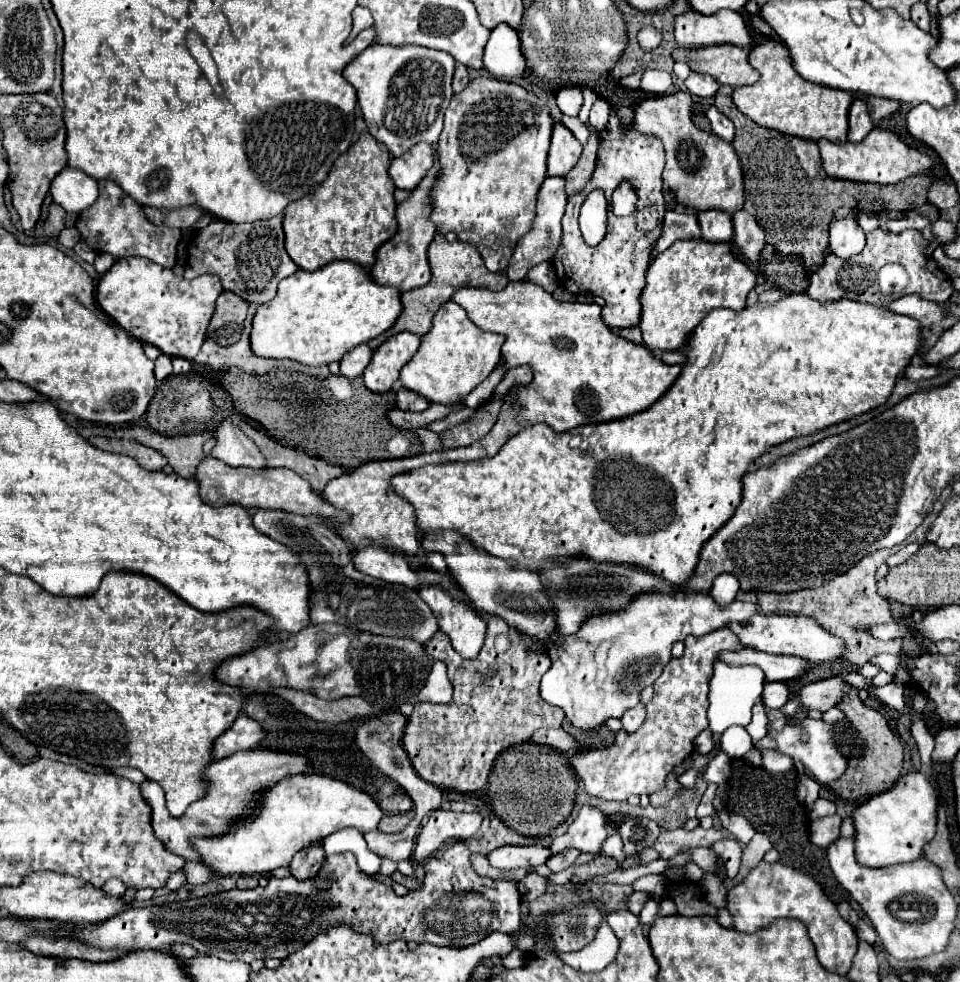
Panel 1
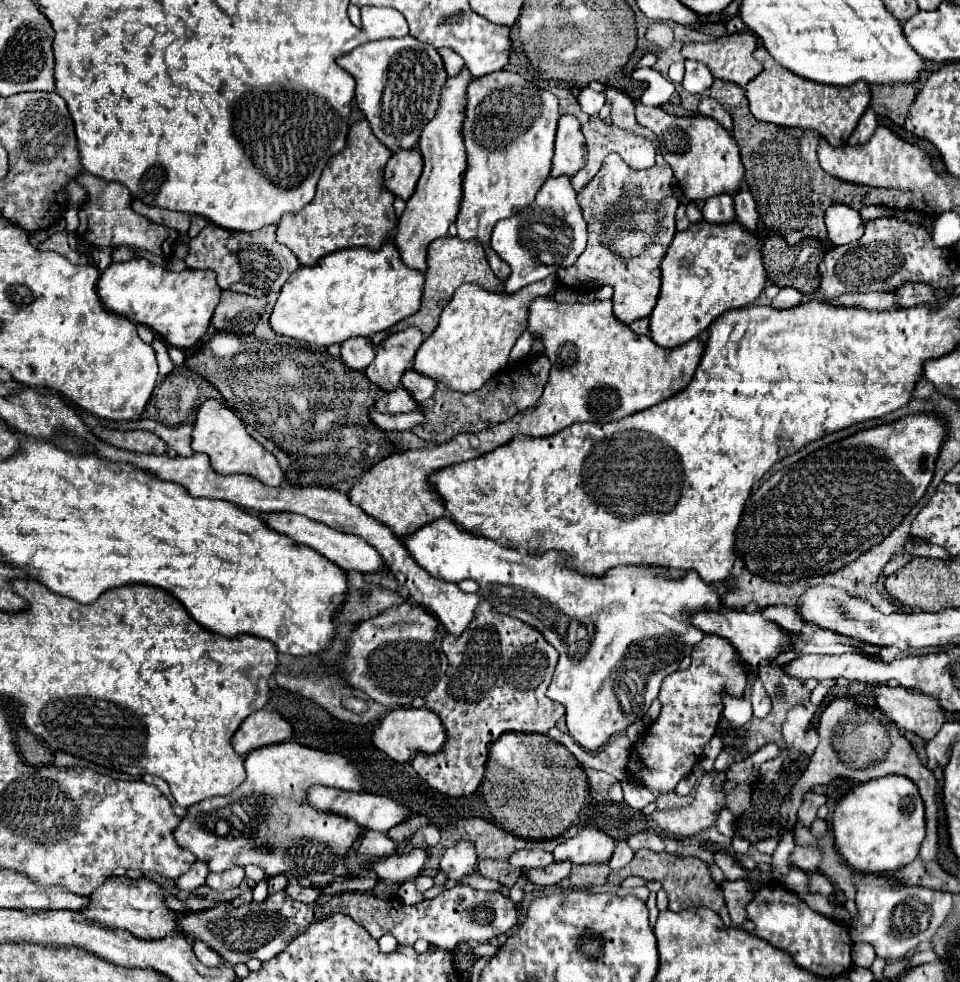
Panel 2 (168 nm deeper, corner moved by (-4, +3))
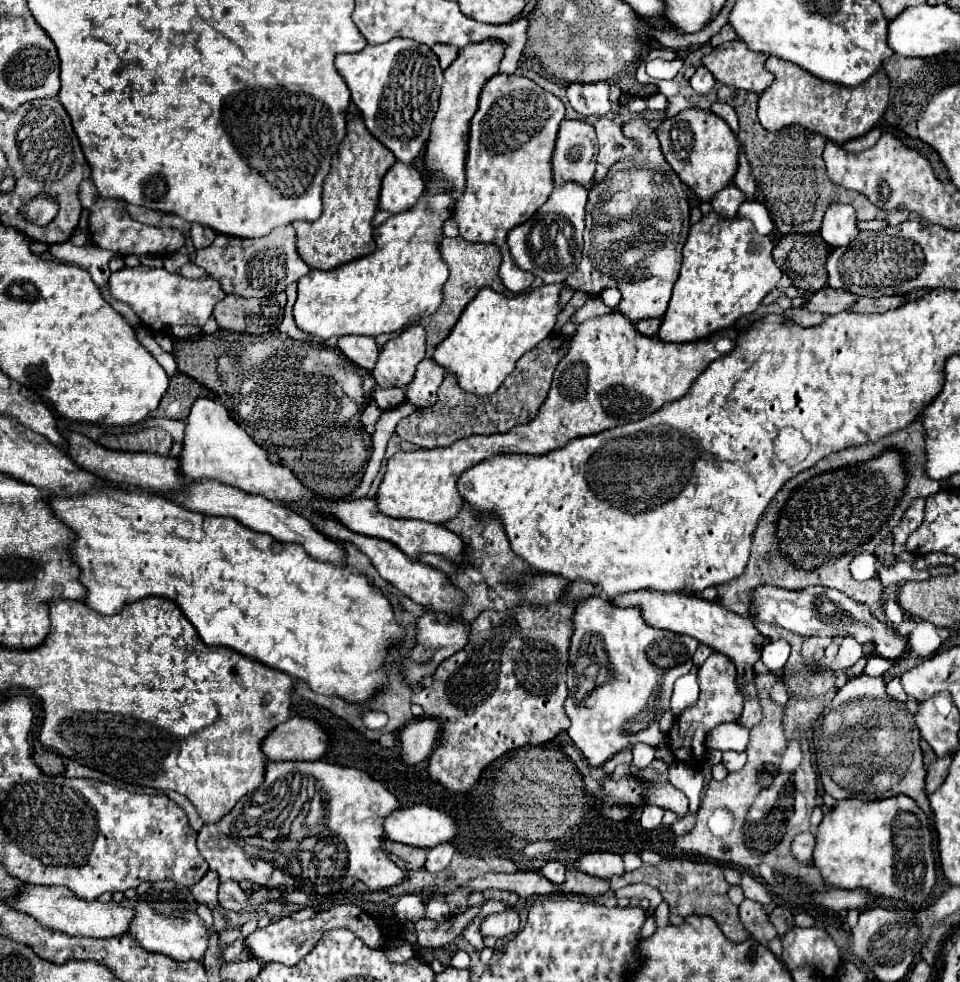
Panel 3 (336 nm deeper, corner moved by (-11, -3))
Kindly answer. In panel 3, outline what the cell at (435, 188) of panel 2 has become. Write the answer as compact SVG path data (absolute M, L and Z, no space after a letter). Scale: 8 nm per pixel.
M484 41L476 45L468 45L460 49L458 59L444 71L444 83L442 83L442 93L440 93L440 107L434 115L432 121L432 135L426 145L424 153L424 165L428 179L436 179L444 183L442 191L450 197L450 207L448 207L448 217L454 213L456 201L462 197L466 185L466 149L468 149L468 131L470 131L470 119L474 117L478 109L478 95L482 85L498 73L498 63L504 55L504 45L498 41Z

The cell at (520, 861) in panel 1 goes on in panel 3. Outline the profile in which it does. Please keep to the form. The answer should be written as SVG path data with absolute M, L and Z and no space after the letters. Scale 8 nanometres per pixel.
M548 861L548 863L544 863L544 867L540 869L540 873L548 881L552 881L552 883L562 883L564 881L564 873L566 873L566 867L560 861Z

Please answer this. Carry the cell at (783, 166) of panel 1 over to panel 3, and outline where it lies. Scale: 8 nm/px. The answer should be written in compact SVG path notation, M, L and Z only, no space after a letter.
M722 85L718 89L718 101L728 103L734 107L740 119L740 133L738 139L744 145L746 159L752 165L752 173L756 177L756 185L760 191L760 199L764 207L768 209L774 227L780 235L786 233L816 233L822 225L824 211L832 203L850 203L856 209L858 221L868 221L868 219L884 219L886 213L866 201L856 191L848 191L844 187L838 187L830 183L824 161L822 161L822 151L826 147L826 137L810 131L790 131L784 129L780 133L768 133L760 127L758 117L756 117L756 107L758 107L758 93L752 91L742 91L736 87Z

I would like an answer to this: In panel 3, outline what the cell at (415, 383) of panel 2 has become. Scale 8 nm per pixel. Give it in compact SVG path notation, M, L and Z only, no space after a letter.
M426 357L418 365L412 383L406 387L408 403L412 403L416 407L434 405L436 391L442 385L442 381L444 381L444 369L440 369L440 365L436 365L432 359Z

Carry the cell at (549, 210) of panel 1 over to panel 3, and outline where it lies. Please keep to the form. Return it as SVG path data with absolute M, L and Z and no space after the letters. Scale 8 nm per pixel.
M574 183L556 185L548 201L526 223L514 227L508 233L506 243L516 267L532 273L534 277L540 277L544 283L564 283L566 277L574 273L582 261L586 201L586 187Z

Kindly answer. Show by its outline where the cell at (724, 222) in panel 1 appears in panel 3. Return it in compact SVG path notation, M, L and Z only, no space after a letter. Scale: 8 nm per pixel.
M728 185L720 193L716 193L716 197L712 199L712 209L722 219L734 219L738 213L738 207L744 201L746 201L744 193L736 185Z

